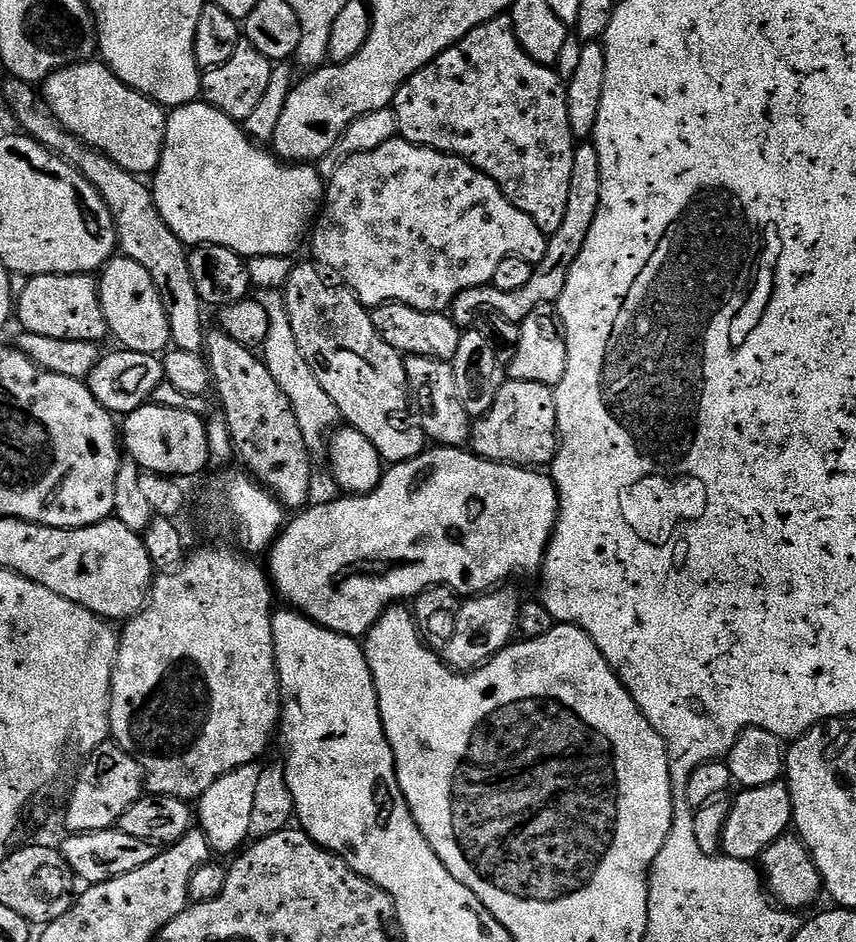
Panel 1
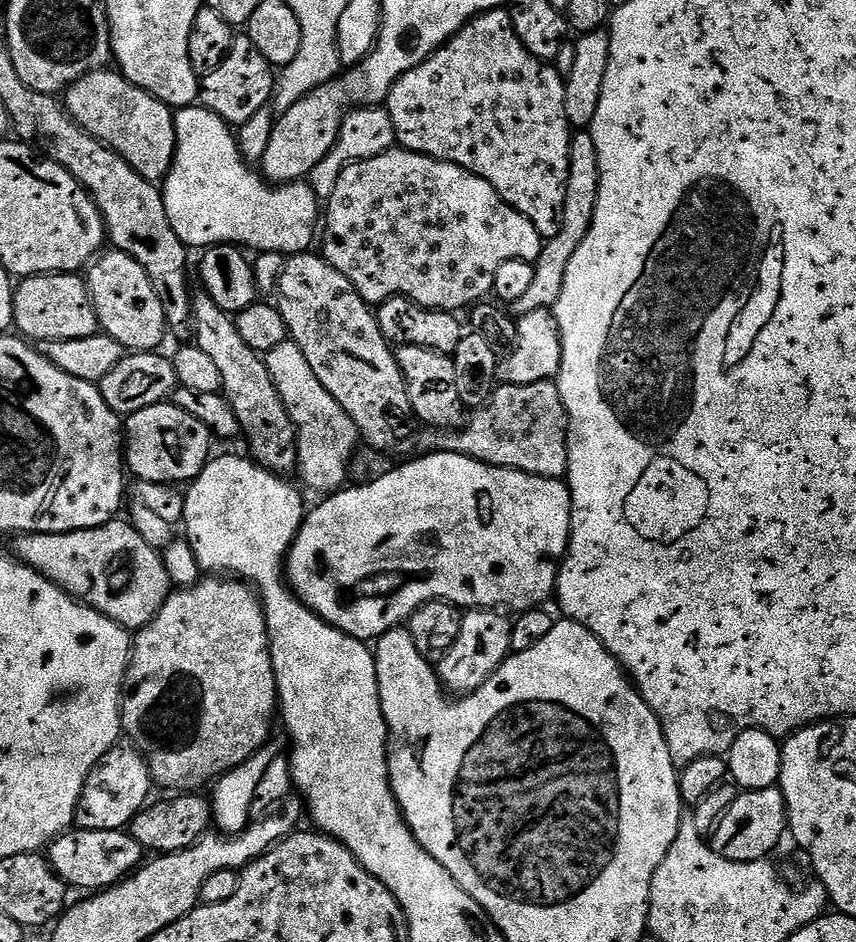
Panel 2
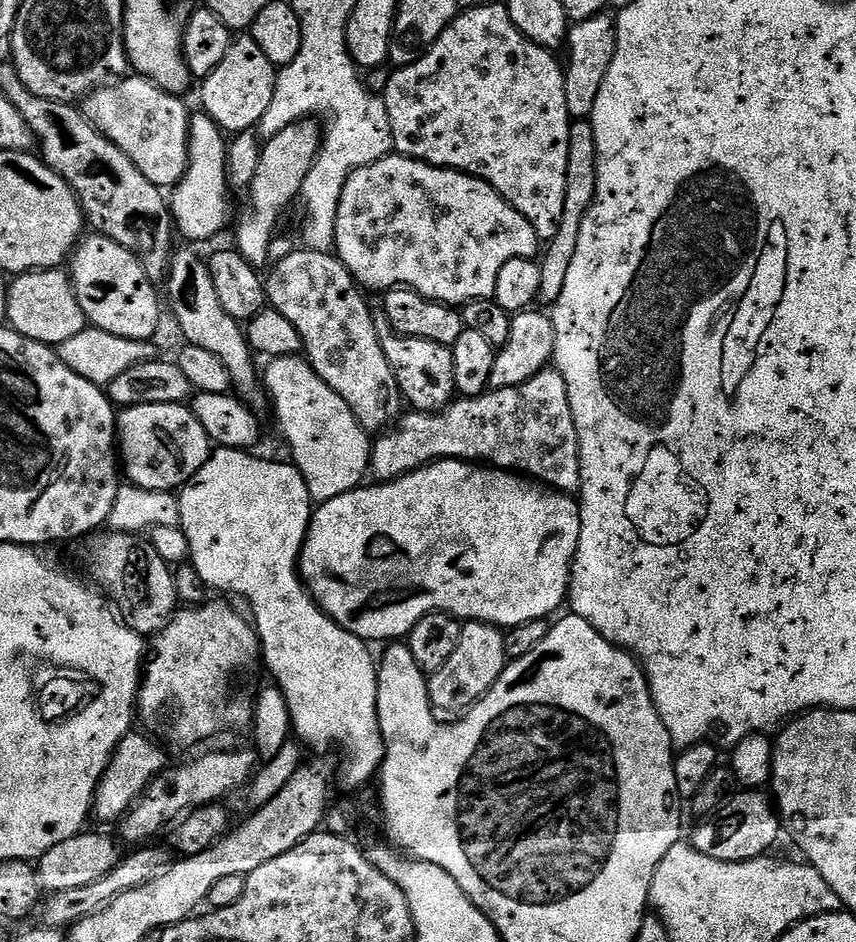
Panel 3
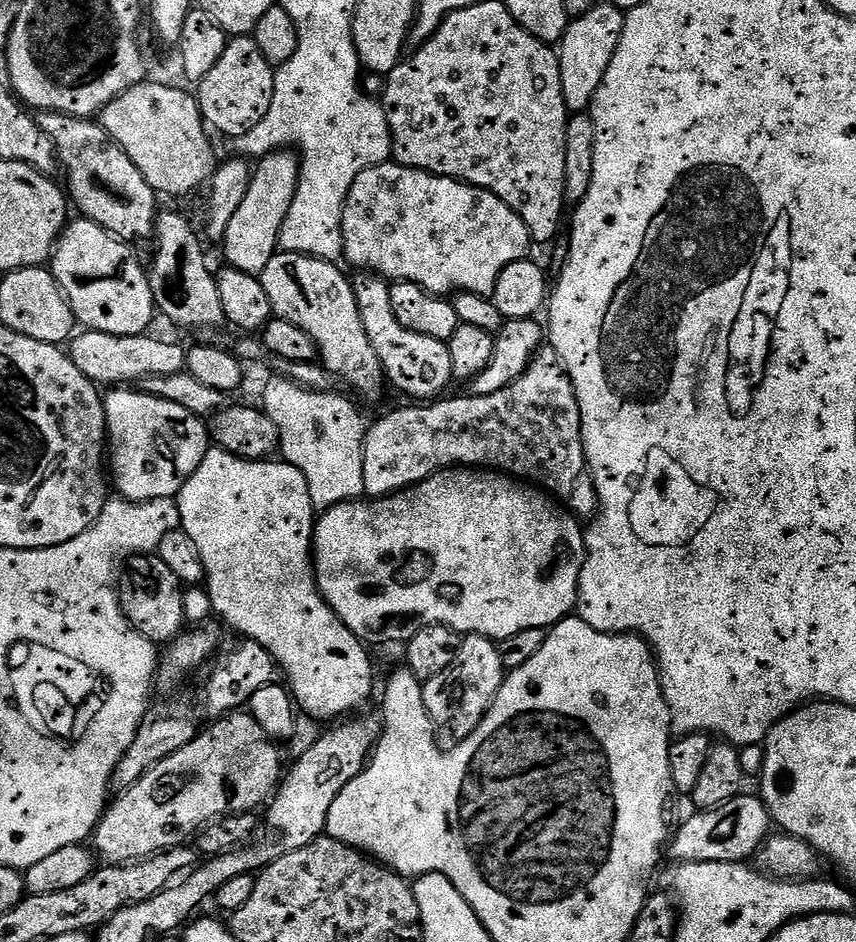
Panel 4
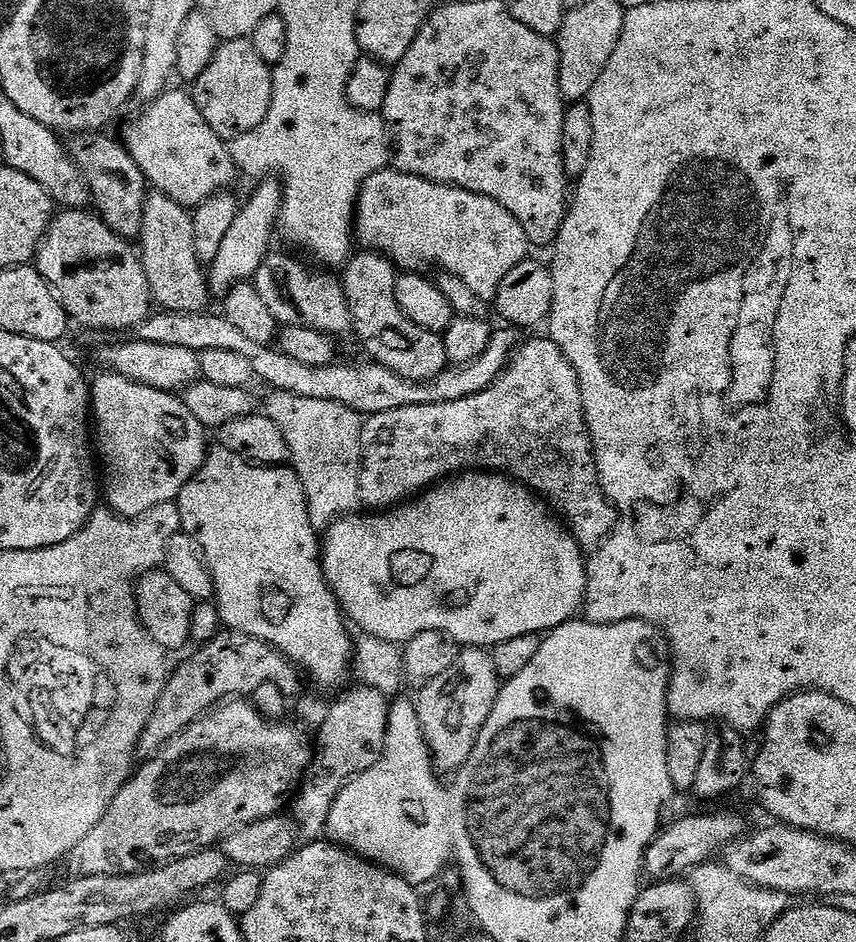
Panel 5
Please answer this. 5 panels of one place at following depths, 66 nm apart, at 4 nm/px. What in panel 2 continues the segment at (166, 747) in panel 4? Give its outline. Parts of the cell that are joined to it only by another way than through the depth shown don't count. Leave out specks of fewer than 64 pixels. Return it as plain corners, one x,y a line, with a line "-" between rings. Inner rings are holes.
127,747
111,748
98,762
98,766
90,770
76,807
76,828
115,832
127,829
133,818
149,803
148,795
154,791
154,785
148,764
135,747

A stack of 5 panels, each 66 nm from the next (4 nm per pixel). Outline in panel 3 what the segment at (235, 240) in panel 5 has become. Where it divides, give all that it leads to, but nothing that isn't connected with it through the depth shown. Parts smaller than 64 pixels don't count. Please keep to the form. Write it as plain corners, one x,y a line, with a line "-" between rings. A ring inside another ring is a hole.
307,120
286,126
286,130
267,137
266,143
261,147
260,165
254,173
250,189
252,208
246,209
237,222
234,244
235,251
240,252
242,258
246,258
246,262
250,262
253,268
260,270
264,263
269,263
268,255
272,252
272,239
276,236
276,223
283,218
292,199
295,201
299,197
306,182
306,174
310,174
316,155
320,152
321,139
321,127
315,121

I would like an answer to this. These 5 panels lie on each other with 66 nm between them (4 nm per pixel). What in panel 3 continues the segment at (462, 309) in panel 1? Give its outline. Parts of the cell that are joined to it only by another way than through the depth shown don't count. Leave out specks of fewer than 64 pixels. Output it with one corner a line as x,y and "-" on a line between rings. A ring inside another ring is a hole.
573,121
570,130
570,154
566,158
566,206
562,209
562,226
558,226
558,234
555,238
547,241
542,252
544,260
539,261
542,286
538,300
541,305
555,305
556,299
562,294
562,286
566,286
566,273
570,270
574,250
578,250
578,234
582,230
582,218
586,218
598,186
596,158
597,143
594,142
591,121

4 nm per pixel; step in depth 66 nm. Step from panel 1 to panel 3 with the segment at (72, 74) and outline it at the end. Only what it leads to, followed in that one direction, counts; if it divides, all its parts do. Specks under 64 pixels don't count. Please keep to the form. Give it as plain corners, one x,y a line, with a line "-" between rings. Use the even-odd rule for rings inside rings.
129,74
89,92
82,101
84,117
99,130
155,188
171,190
188,169
190,111
179,95
162,90
139,74

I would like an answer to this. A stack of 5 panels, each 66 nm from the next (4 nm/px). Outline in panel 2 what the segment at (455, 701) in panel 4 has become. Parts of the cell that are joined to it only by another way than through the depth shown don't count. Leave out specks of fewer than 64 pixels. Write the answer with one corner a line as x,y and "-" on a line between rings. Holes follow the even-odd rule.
468,610
461,615
458,638
454,638
454,646
450,646
450,650
440,659
438,665
440,682
449,693
473,692
508,659
512,652
512,620
504,616
507,615
500,610

